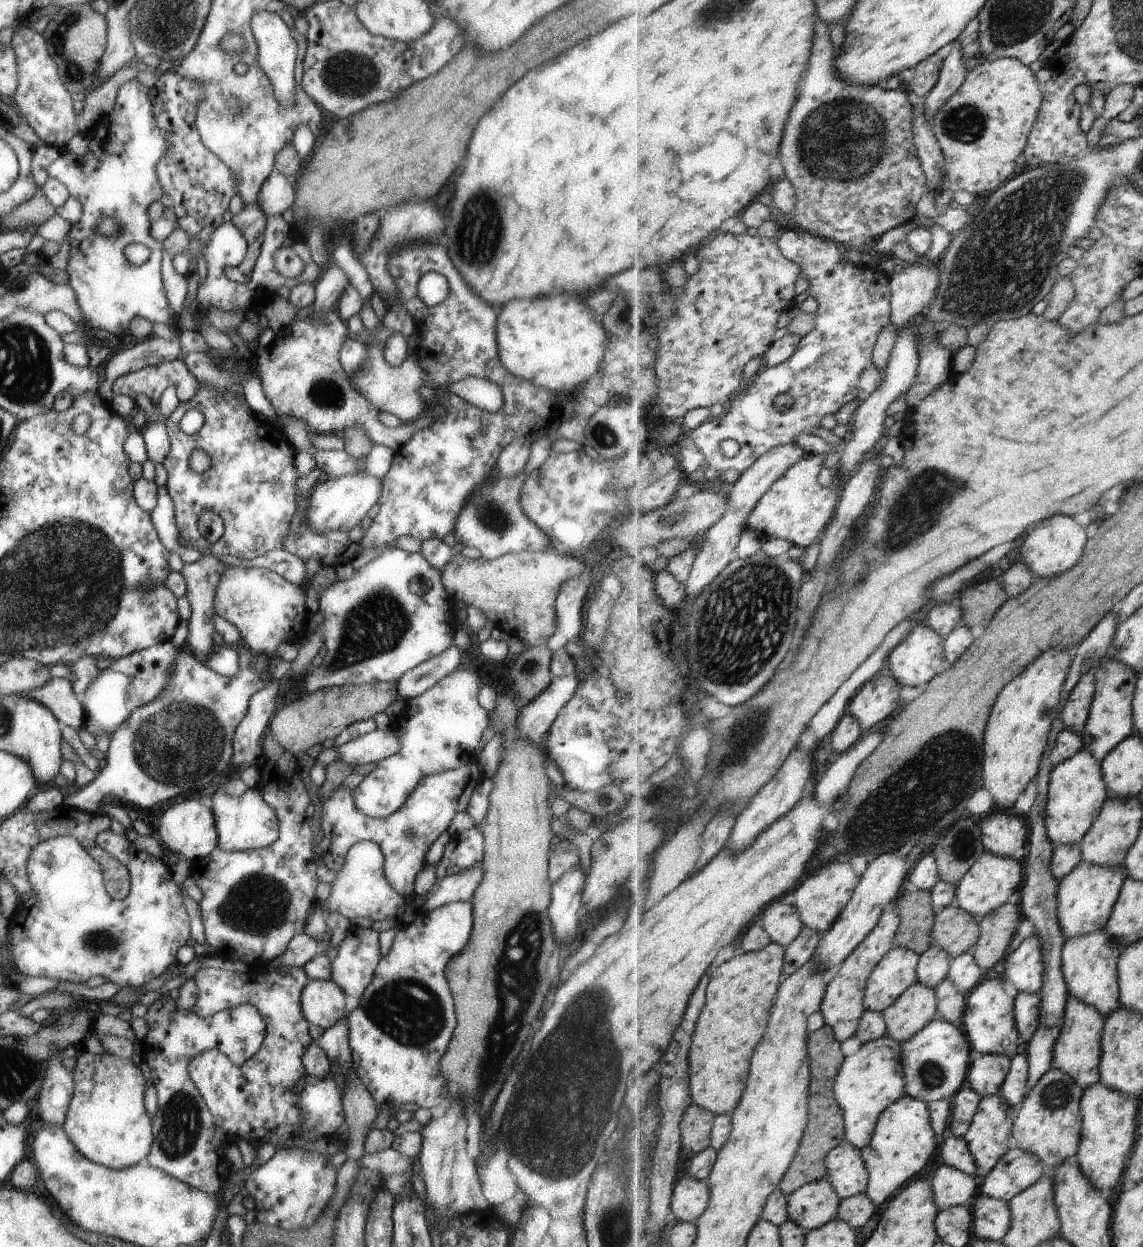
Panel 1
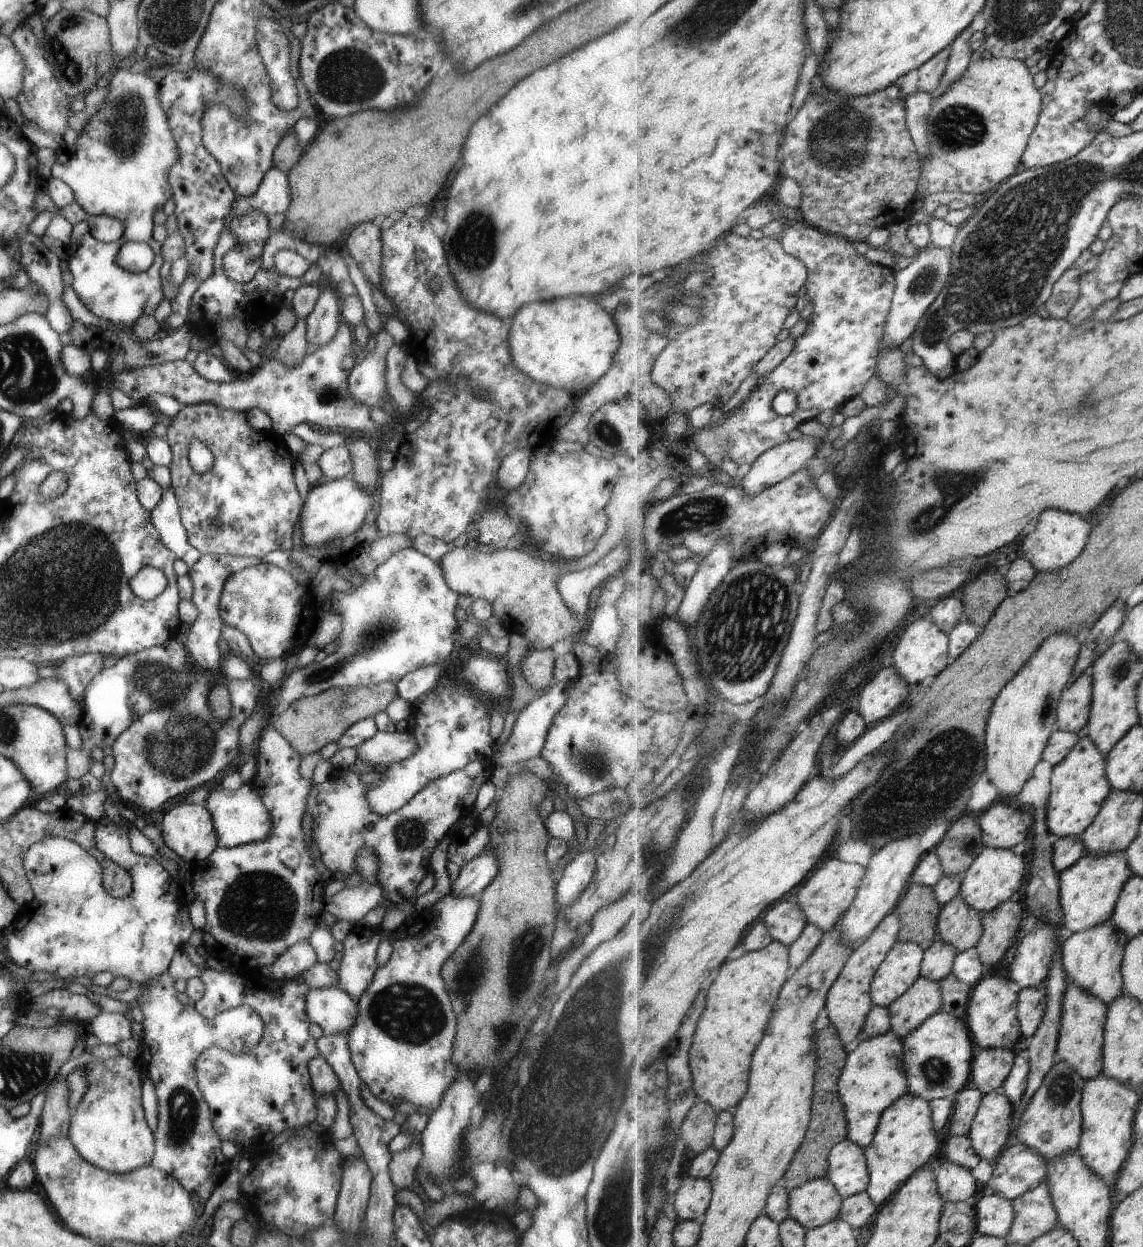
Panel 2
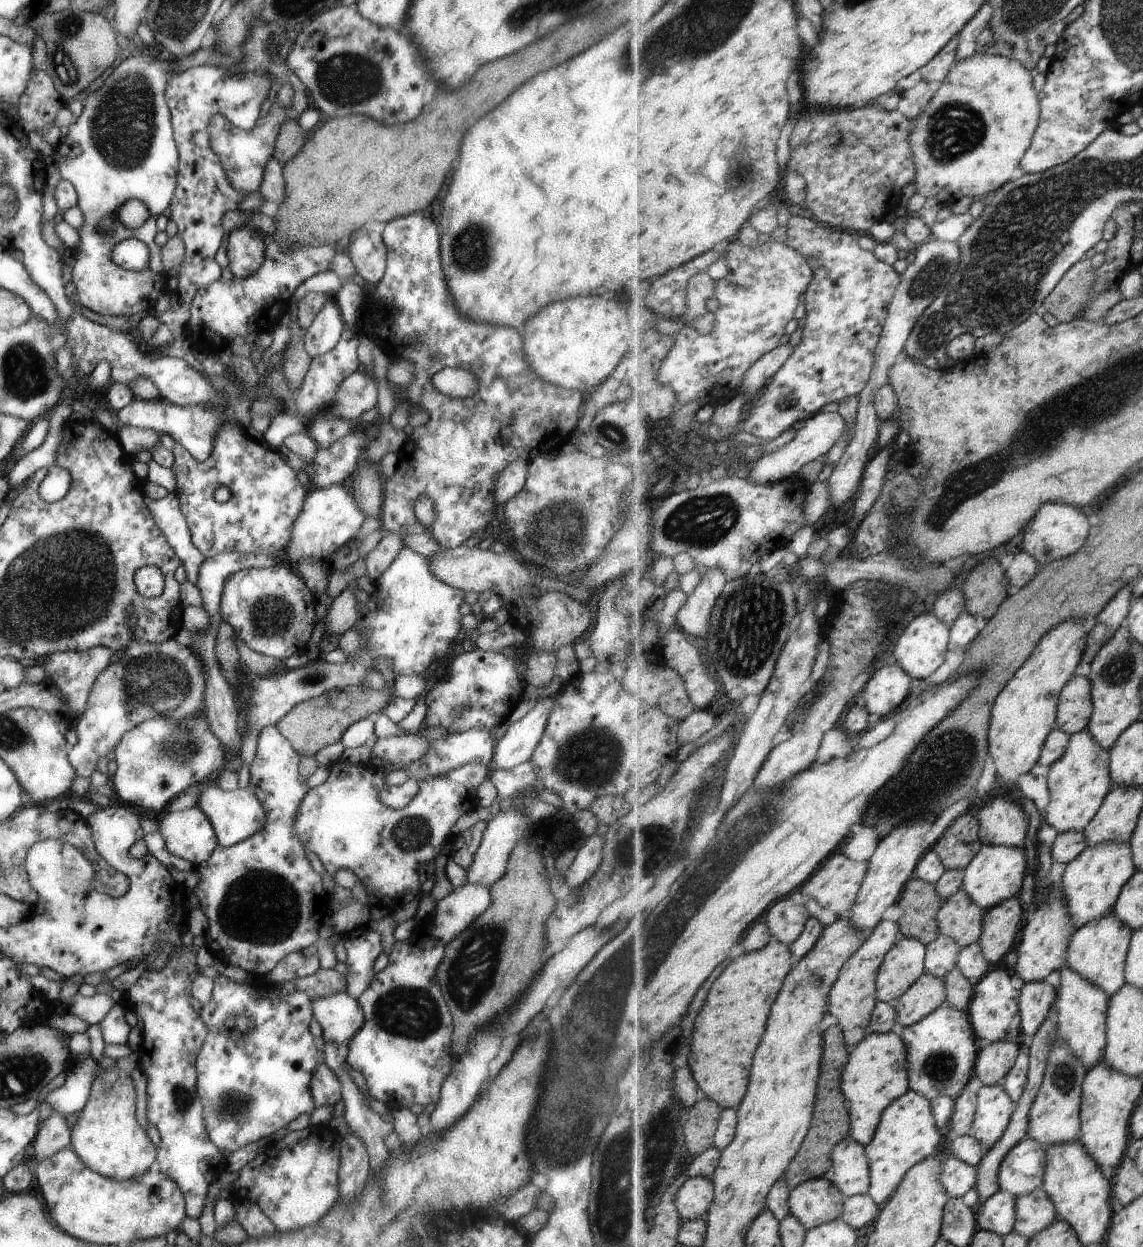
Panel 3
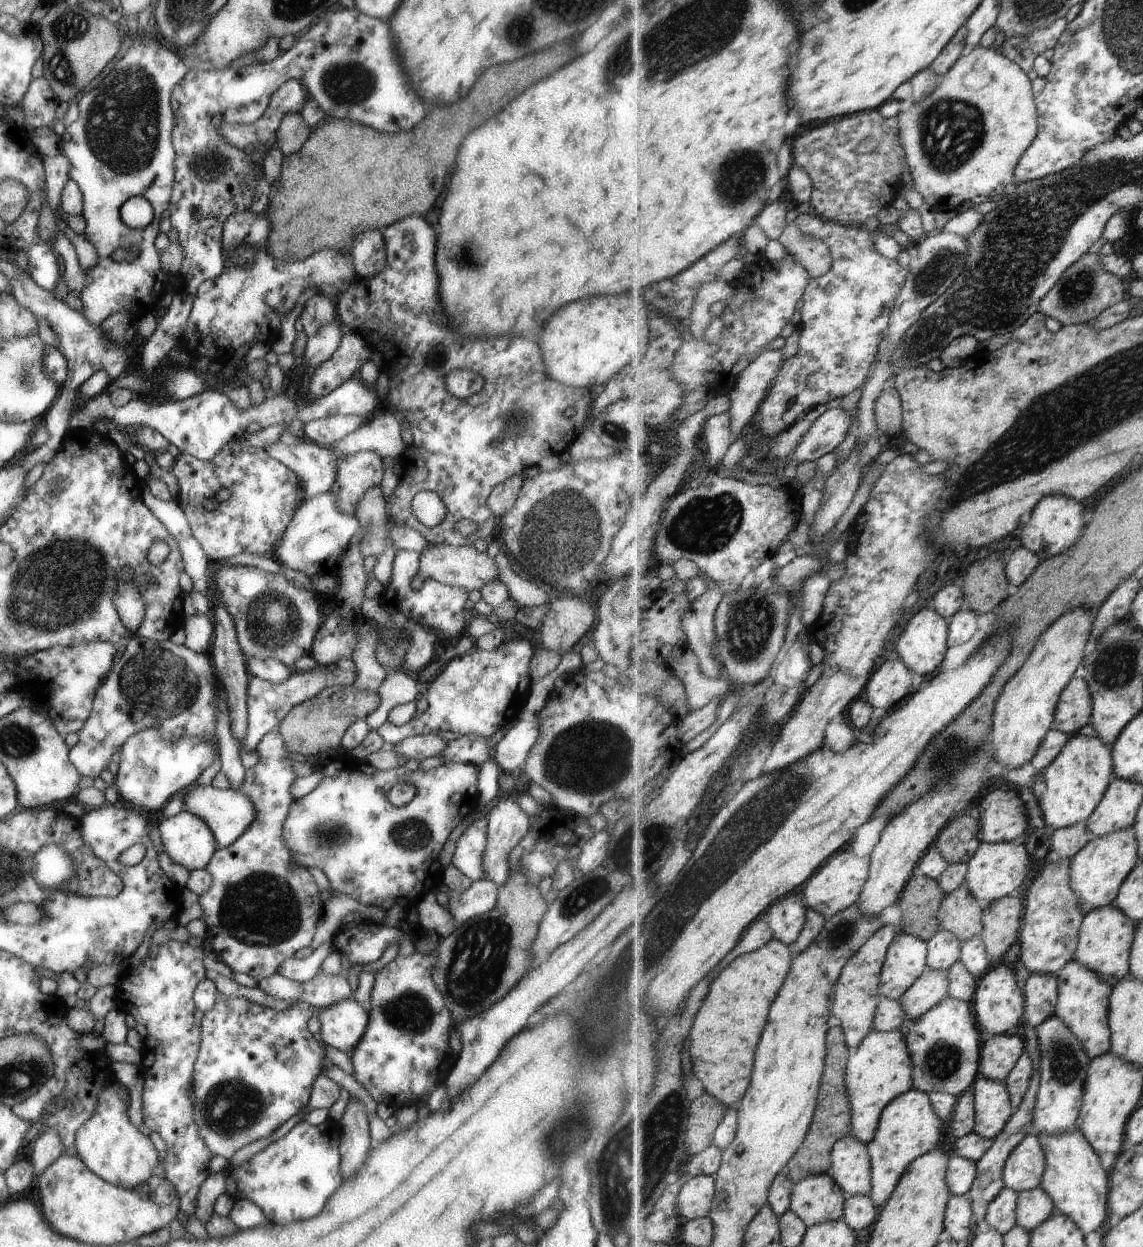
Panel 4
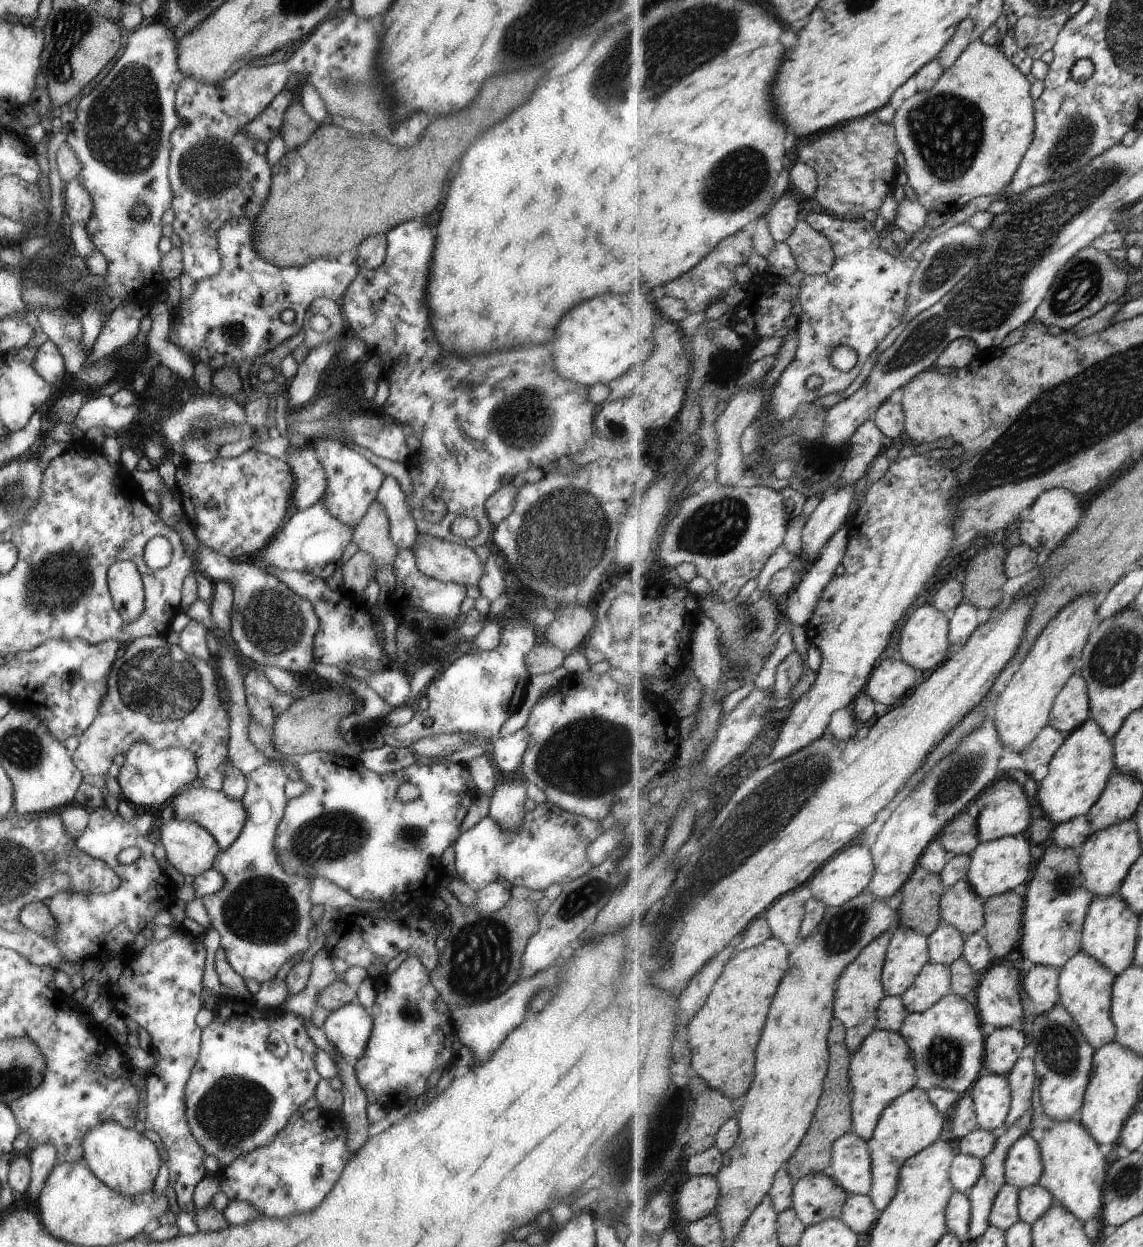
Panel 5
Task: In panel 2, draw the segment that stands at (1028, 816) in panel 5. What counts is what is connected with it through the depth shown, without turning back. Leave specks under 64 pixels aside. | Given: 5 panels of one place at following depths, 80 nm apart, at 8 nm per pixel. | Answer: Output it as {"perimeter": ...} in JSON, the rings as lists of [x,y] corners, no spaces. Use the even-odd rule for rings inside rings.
{"perimeter":[[[1001,799],[984,813],[977,816],[981,825],[984,844],[996,849],[1013,848],[1025,842],[1029,830],[1021,818],[1019,808],[1001,804]]]}

